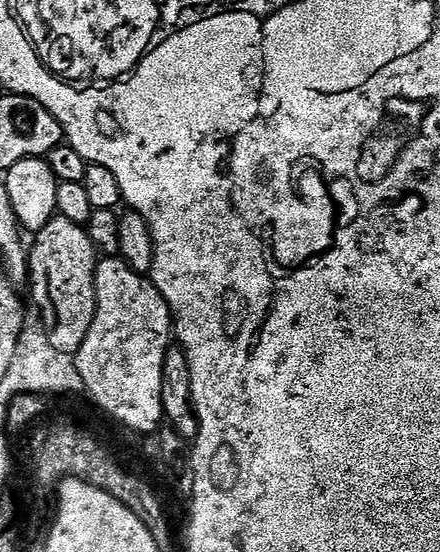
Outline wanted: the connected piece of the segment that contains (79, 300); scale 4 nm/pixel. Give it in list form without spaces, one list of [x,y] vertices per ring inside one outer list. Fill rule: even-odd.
[[[57,215],[30,244],[32,300],[48,327],[48,344],[53,353],[75,354],[96,317],[96,266],[98,253],[87,231],[74,221]]]

